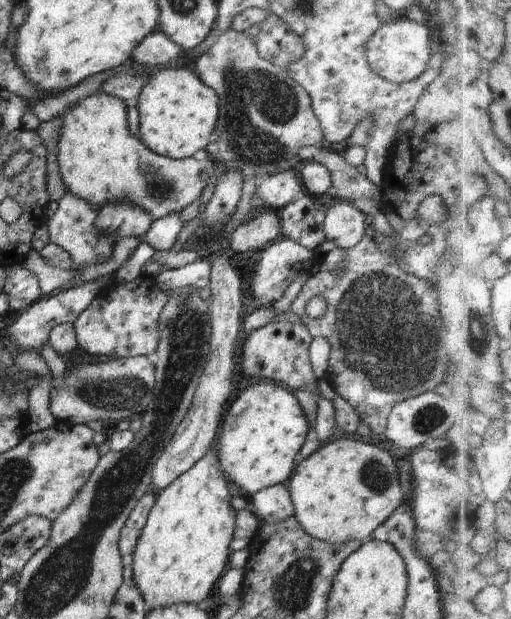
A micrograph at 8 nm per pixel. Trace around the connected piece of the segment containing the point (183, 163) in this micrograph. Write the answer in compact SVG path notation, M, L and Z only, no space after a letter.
M100 91L68 109L58 142L58 164L65 188L99 211L110 203L125 201L141 208L153 220L180 213L198 200L214 176L214 161L171 159L152 152L128 128L127 106L118 97Z

